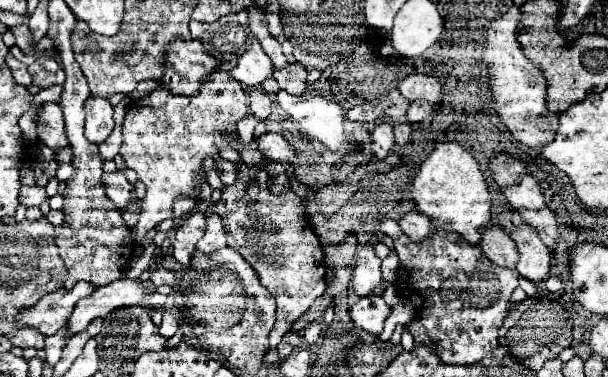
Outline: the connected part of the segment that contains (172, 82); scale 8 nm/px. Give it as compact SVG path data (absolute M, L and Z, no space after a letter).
M174 39L166 47L166 73L162 81L176 95L196 95L204 75L218 67L218 61L202 49L198 39Z

